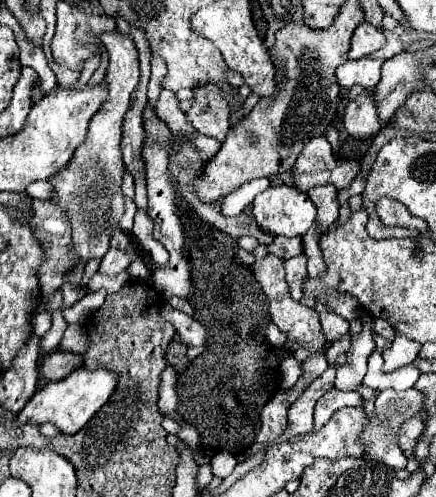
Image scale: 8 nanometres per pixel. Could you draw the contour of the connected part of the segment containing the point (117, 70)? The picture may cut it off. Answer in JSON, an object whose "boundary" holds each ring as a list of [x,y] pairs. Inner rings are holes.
{"boundary":[[[121,31],[103,33],[101,43],[109,55],[107,67],[107,85],[109,85],[109,99],[101,107],[101,111],[89,123],[89,133],[85,143],[75,151],[71,165],[59,171],[49,183],[55,185],[53,201],[67,211],[71,227],[73,227],[73,251],[79,257],[79,263],[85,265],[91,259],[103,259],[109,249],[111,231],[117,227],[119,217],[123,215],[123,193],[121,193],[121,179],[123,179],[123,159],[121,159],[121,125],[123,117],[129,109],[131,95],[139,85],[139,57],[137,47],[129,41],[129,35]]]}

